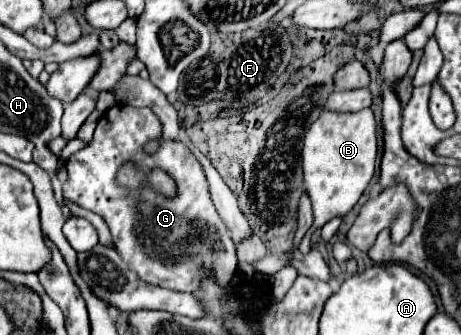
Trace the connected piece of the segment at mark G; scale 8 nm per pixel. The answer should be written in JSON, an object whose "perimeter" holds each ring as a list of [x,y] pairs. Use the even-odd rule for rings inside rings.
{"perimeter":[[[114,104],[100,118],[92,142],[66,160],[68,182],[62,186],[64,196],[74,200],[78,206],[82,206],[86,210],[100,214],[106,220],[118,254],[122,254],[124,262],[130,264],[132,270],[144,282],[160,286],[160,288],[168,288],[168,290],[178,290],[178,292],[198,292],[200,282],[204,278],[212,276],[218,286],[226,286],[238,268],[236,246],[230,238],[230,230],[226,228],[224,220],[218,216],[218,212],[214,208],[206,174],[204,174],[200,162],[196,160],[196,156],[192,156],[192,152],[188,152],[188,148],[184,148],[184,144],[180,144],[180,142],[174,142],[174,140],[162,142],[156,154],[152,154],[152,156],[146,154],[144,144],[148,140],[154,140],[160,136],[162,136],[162,122],[150,108],[128,108],[124,104]],[[128,162],[134,164],[136,168],[140,168],[142,172],[152,172],[156,168],[168,172],[168,176],[174,178],[176,194],[172,198],[168,198],[168,196],[160,194],[152,184],[138,186],[138,188],[120,186],[116,180],[116,172],[120,166],[128,164]]]}

